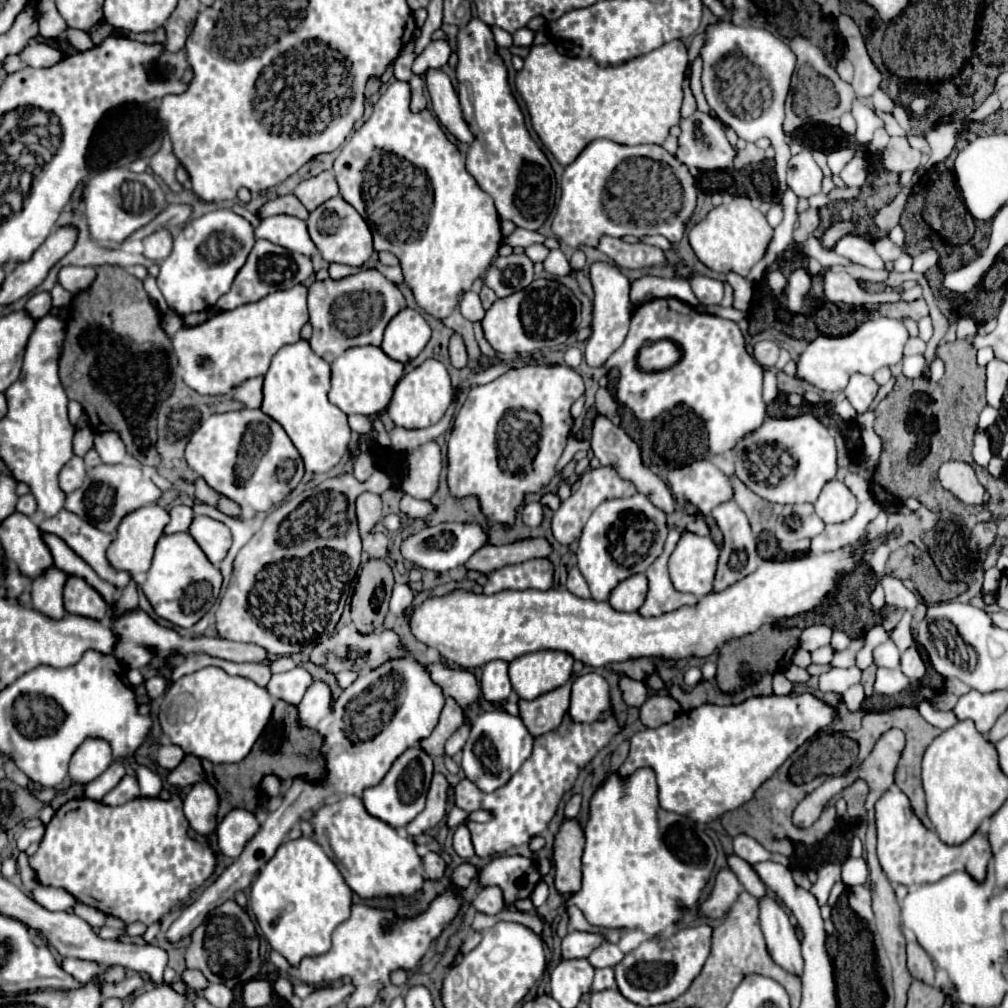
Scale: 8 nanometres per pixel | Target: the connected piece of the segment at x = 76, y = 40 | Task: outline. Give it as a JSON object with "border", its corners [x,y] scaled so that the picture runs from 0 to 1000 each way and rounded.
{"border":[[[68,28],[68,30],[66,30],[66,40],[68,40],[70,46],[72,46],[74,50],[78,50],[78,52],[90,50],[90,48],[94,46],[92,40],[88,38],[88,34],[82,32],[82,30],[72,30],[72,28]]]}

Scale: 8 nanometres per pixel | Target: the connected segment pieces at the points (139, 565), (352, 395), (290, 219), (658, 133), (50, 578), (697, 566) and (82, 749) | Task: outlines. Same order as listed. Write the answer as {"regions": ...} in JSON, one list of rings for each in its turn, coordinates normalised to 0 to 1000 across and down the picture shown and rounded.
{"regions":[[[[148,500],[148,502],[142,502],[130,510],[126,510],[116,528],[114,528],[114,536],[110,538],[108,546],[106,546],[106,554],[108,558],[116,563],[116,565],[124,565],[128,569],[142,569],[148,565],[150,562],[150,554],[152,554],[152,546],[154,546],[154,540],[156,536],[162,532],[162,524],[166,522],[168,518],[168,510],[166,506],[162,506],[160,502],[156,500]]],[[[354,343],[342,347],[330,361],[328,361],[328,387],[326,399],[336,403],[342,411],[374,411],[384,405],[392,381],[400,373],[400,361],[388,357],[378,345],[374,343]]],[[[285,212],[267,214],[259,218],[259,222],[253,226],[253,234],[273,240],[275,244],[281,244],[289,250],[297,250],[301,254],[314,252],[313,242],[305,232],[305,222],[293,214],[285,214]]],[[[666,40],[644,54],[628,58],[616,65],[596,65],[586,58],[578,56],[561,56],[555,54],[551,44],[529,46],[525,56],[521,58],[521,65],[513,71],[511,85],[517,97],[521,99],[527,123],[539,143],[547,149],[557,165],[566,163],[576,149],[592,139],[602,137],[612,143],[658,143],[664,135],[666,125],[676,121],[676,101],[678,101],[678,77],[682,65],[682,48],[676,40]]],[[[55,562],[49,563],[41,573],[33,575],[31,581],[31,597],[33,603],[49,613],[63,613],[63,581],[66,577],[66,569],[59,567]]],[[[680,528],[664,554],[664,571],[674,587],[686,587],[691,593],[707,583],[713,544],[703,532]]],[[[88,732],[72,748],[68,756],[68,772],[72,776],[88,778],[98,768],[102,768],[110,756],[112,756],[110,740],[104,734]]]]}

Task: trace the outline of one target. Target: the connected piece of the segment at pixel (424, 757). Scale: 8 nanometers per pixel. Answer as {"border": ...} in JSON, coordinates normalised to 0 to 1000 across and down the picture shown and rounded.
{"border":[[[408,740],[390,756],[380,776],[360,784],[360,798],[368,810],[388,817],[390,821],[402,821],[422,800],[428,770],[430,770],[428,750],[418,740]]]}

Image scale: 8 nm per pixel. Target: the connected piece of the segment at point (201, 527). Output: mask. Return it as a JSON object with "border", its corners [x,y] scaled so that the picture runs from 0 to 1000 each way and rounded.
{"border":[[[193,512],[188,530],[195,536],[195,540],[201,544],[203,552],[211,560],[217,560],[225,552],[225,546],[229,544],[229,526],[225,526],[225,522],[217,516]]]}

